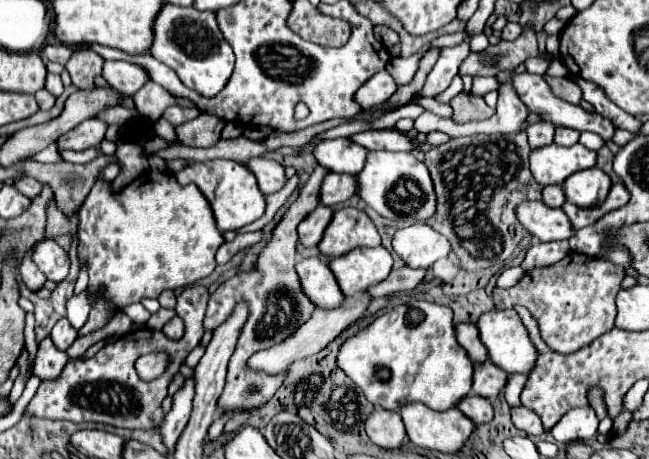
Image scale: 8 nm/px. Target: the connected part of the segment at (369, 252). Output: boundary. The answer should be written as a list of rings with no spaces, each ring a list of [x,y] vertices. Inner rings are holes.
[[[383,246],[355,248],[355,252],[349,252],[347,256],[333,258],[329,266],[343,294],[353,296],[373,284],[383,282],[391,274],[393,258]]]

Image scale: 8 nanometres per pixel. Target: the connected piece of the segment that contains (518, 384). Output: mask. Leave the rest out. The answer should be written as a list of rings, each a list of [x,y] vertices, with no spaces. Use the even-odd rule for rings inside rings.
[[[513,374],[509,376],[509,382],[507,382],[507,388],[503,390],[505,392],[505,398],[509,402],[511,408],[519,408],[521,402],[519,402],[519,396],[523,392],[523,386],[525,386],[525,376],[523,374]]]

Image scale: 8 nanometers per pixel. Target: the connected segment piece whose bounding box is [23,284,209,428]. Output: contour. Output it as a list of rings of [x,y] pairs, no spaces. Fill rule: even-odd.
[[[187,286],[177,297],[175,310],[181,313],[185,324],[185,334],[179,340],[167,338],[163,332],[151,328],[137,328],[121,336],[115,344],[101,348],[93,358],[83,362],[71,362],[63,368],[63,376],[57,380],[43,380],[37,394],[25,408],[23,416],[37,416],[49,420],[69,420],[69,422],[99,422],[119,428],[153,428],[163,422],[161,402],[167,396],[167,386],[173,374],[179,370],[185,356],[201,342],[203,336],[203,316],[207,310],[209,292],[205,286]],[[151,352],[167,352],[167,372],[155,380],[139,380],[135,370],[135,360]]]

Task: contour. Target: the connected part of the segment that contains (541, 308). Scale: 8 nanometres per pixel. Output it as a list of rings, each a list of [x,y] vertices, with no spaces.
[[[569,252],[563,260],[559,260],[559,264],[525,272],[523,278],[511,288],[497,286],[493,290],[493,300],[497,310],[513,308],[517,304],[531,310],[539,322],[541,336],[547,346],[559,354],[569,354],[591,344],[597,336],[609,332],[615,326],[615,296],[621,290],[623,278],[625,268],[621,266],[595,260],[593,256],[579,252]]]

